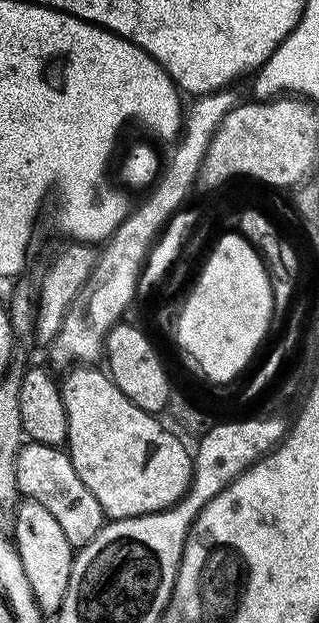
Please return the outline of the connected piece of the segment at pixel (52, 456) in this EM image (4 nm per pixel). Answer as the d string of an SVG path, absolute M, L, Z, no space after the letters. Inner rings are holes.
M36 441L24 444L16 459L16 477L20 494L24 498L41 503L65 531L65 539L73 547L89 543L105 523L105 514L101 503L93 499L93 491L81 483L81 475L73 467L71 458L62 448L53 445L42 445Z

